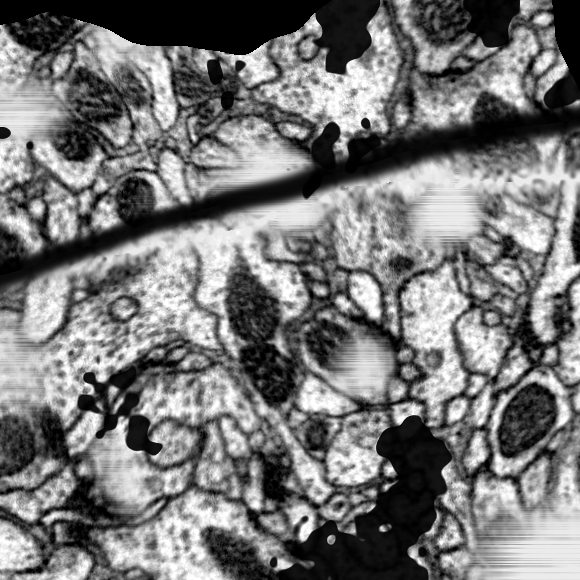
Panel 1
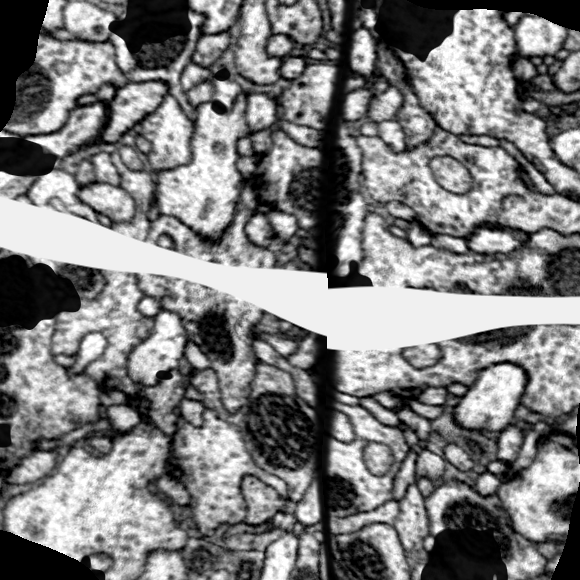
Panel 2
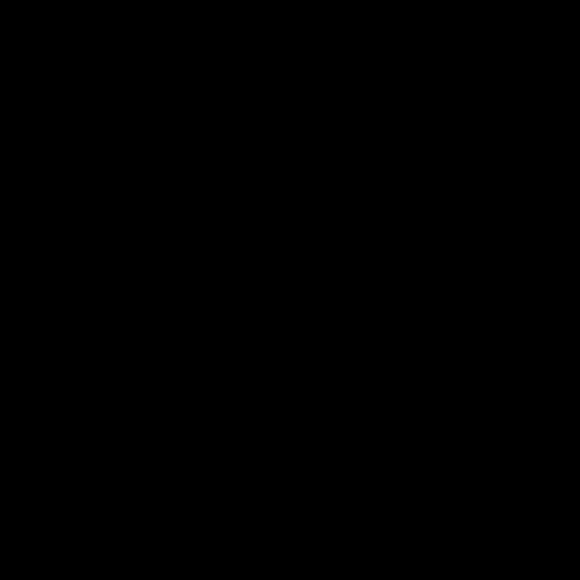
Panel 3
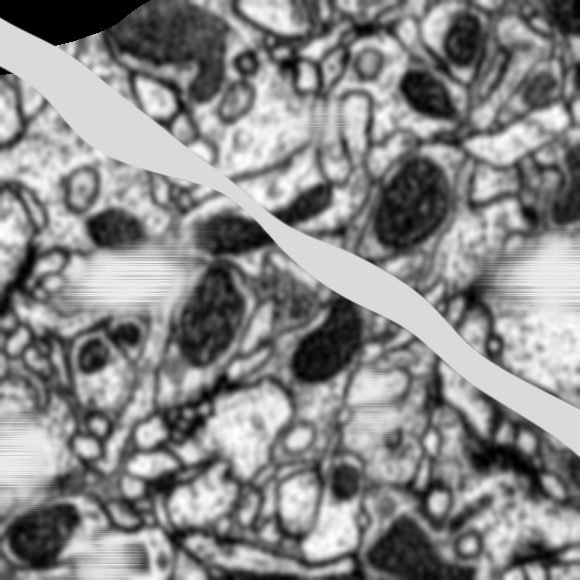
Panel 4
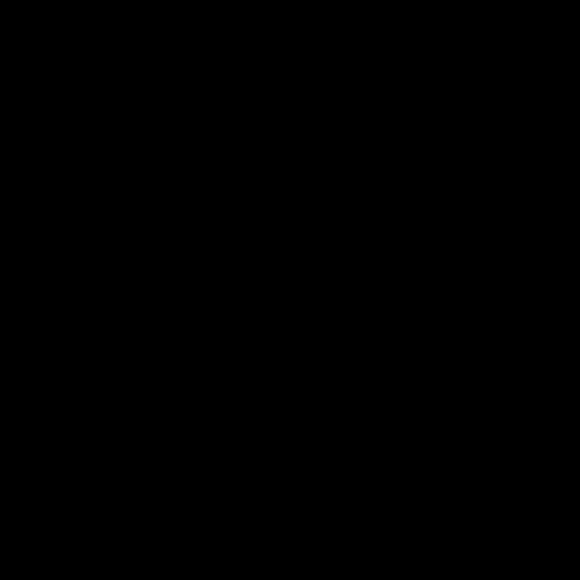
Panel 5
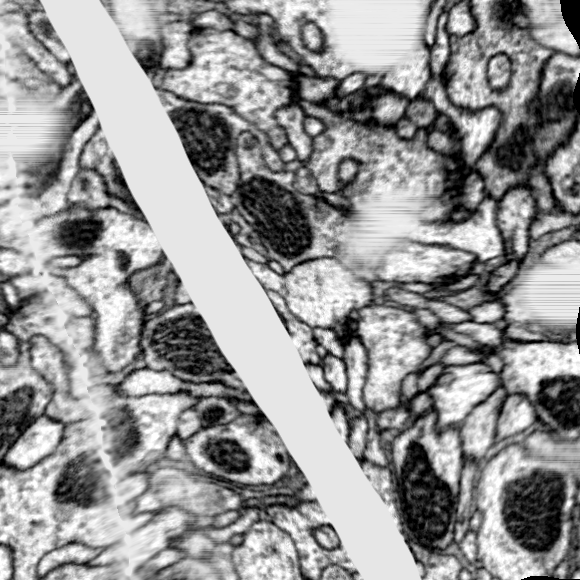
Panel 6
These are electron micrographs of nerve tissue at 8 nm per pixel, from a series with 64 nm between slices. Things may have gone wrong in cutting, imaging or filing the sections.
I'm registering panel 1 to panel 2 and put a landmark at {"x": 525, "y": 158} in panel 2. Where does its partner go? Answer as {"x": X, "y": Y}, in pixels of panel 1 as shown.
{"x": 112, "y": 523}

